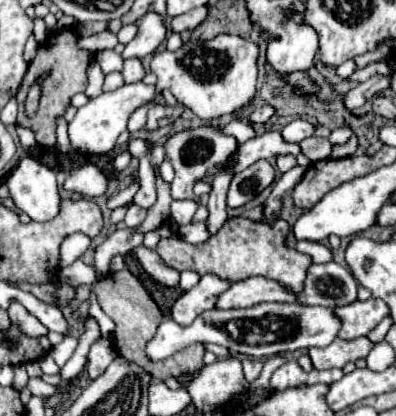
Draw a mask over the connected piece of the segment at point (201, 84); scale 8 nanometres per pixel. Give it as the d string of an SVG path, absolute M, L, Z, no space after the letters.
M218 35L208 41L188 41L176 51L156 51L150 71L158 77L158 89L168 89L184 107L208 121L234 113L254 99L258 77L256 57L258 45L252 41L238 35Z

